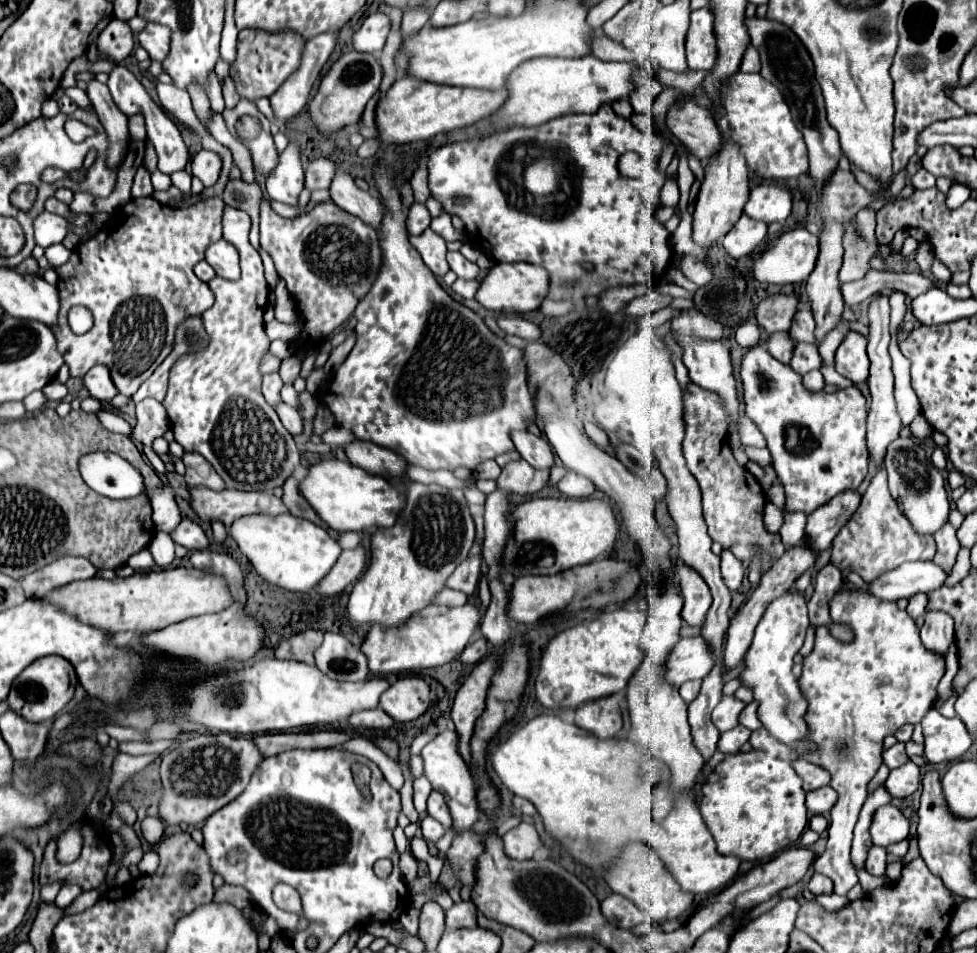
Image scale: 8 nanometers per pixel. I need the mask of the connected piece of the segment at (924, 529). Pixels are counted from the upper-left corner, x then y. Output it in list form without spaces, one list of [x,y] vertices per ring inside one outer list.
[[[896,438],[886,452],[886,470],[888,470],[888,488],[892,498],[900,504],[900,512],[912,524],[912,530],[920,536],[934,534],[948,522],[950,502],[944,490],[944,478],[940,470],[928,462],[924,450],[914,438]]]

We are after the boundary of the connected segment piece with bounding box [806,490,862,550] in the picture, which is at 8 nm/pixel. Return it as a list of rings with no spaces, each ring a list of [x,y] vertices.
[[[844,490],[822,508],[816,508],[808,516],[808,526],[806,526],[810,544],[814,544],[814,548],[818,550],[830,548],[834,536],[840,532],[846,520],[850,520],[850,516],[856,512],[860,498],[862,496],[858,490]]]

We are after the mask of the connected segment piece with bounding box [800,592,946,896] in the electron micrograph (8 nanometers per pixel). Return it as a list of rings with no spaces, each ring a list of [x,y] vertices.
[[[864,592],[836,594],[830,602],[830,616],[834,622],[846,622],[854,628],[854,640],[844,644],[830,636],[826,626],[816,628],[816,644],[810,656],[804,658],[804,668],[800,676],[800,688],[806,692],[806,700],[810,700],[810,708],[806,712],[806,724],[810,724],[810,740],[818,744],[818,756],[806,756],[808,762],[826,768],[832,774],[830,786],[838,792],[838,802],[832,808],[830,816],[830,836],[826,850],[816,858],[814,872],[826,874],[834,882],[834,892],[846,896],[846,892],[858,882],[850,846],[852,846],[852,830],[858,820],[858,812],[868,796],[868,782],[874,778],[882,764],[882,740],[888,734],[894,734],[900,726],[918,724],[928,710],[934,706],[936,688],[940,678],[946,672],[944,656],[930,652],[920,642],[918,626],[908,616],[906,610],[900,610],[896,602],[874,600]]]

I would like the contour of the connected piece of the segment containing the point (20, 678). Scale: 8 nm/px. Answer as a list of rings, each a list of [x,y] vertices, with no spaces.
[[[44,656],[26,666],[12,682],[8,694],[8,706],[12,712],[22,716],[28,722],[46,722],[54,720],[56,714],[70,702],[76,688],[76,672],[74,666],[62,656]]]

